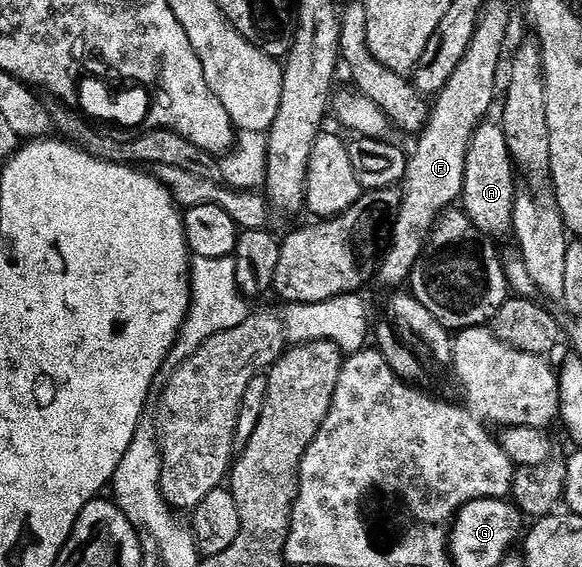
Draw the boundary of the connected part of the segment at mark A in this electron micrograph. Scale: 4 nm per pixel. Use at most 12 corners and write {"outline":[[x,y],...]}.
{"outline":[[500,124],[471,139],[459,205],[512,234],[519,173]]}

